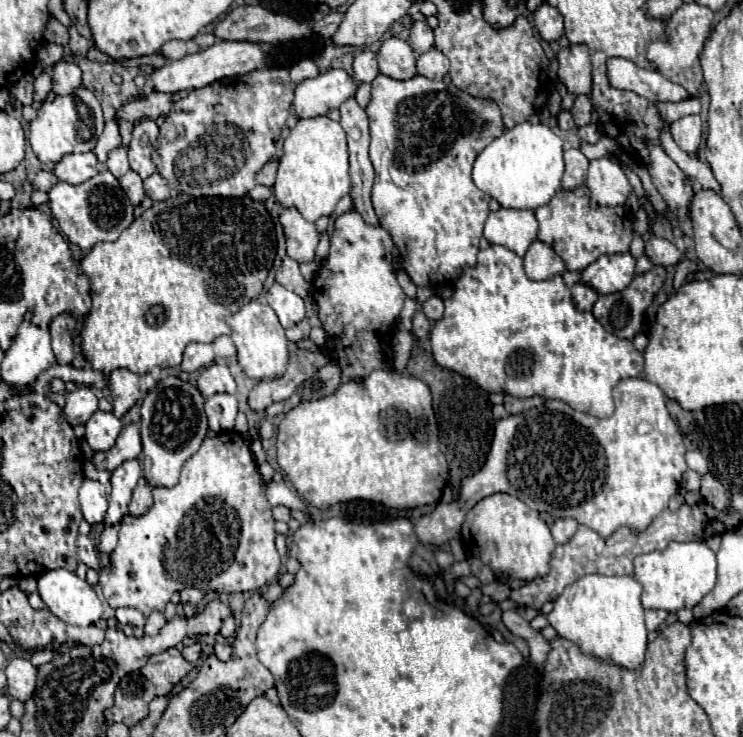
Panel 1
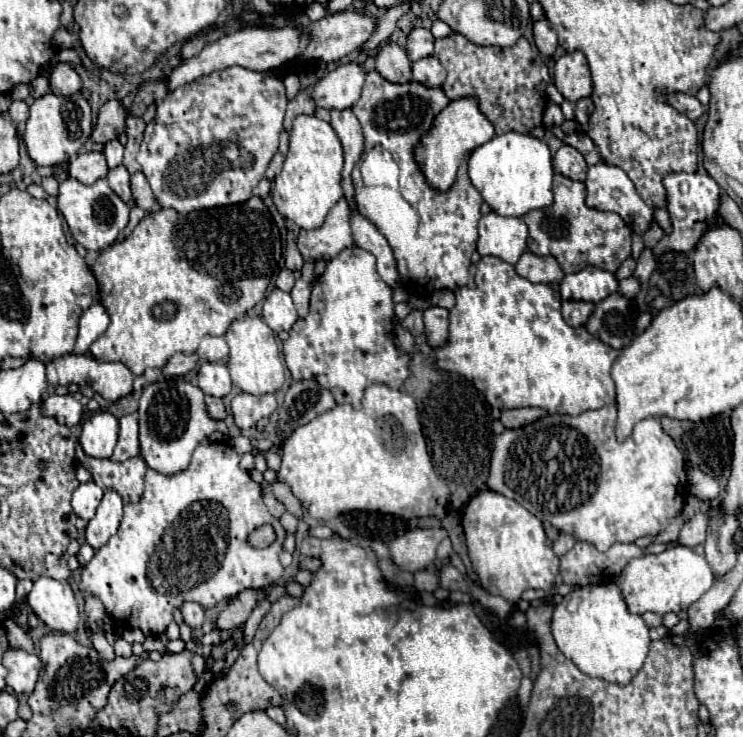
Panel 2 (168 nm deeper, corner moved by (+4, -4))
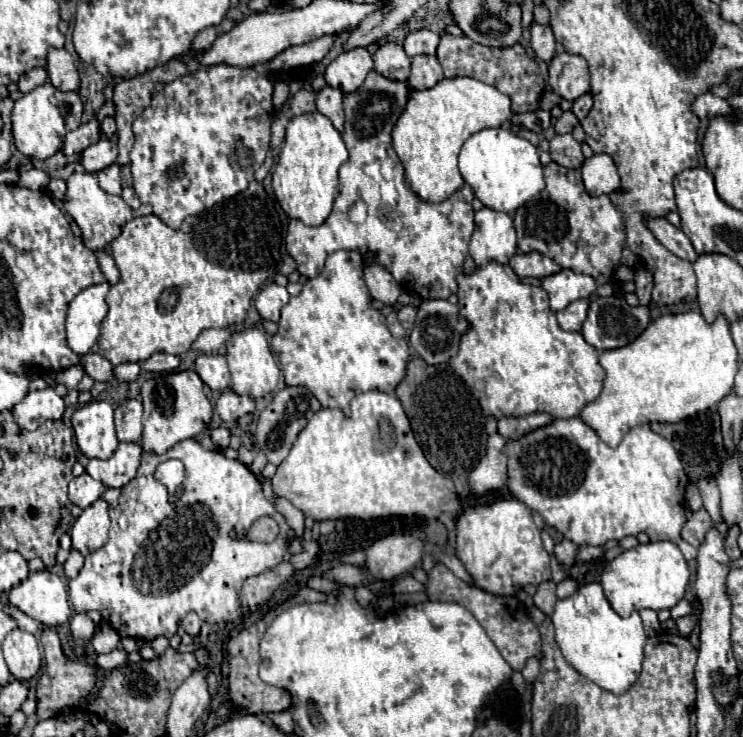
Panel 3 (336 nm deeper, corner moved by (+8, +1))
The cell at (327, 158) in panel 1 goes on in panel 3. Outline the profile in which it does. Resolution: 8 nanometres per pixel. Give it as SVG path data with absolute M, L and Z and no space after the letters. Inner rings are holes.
M318 111L292 117L286 125L286 141L272 173L272 189L284 213L310 227L322 225L338 195L338 169L346 159L348 151L342 135L334 129L328 117Z

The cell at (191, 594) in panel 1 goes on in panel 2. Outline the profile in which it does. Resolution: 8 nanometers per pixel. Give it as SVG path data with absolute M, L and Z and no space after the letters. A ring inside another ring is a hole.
M186 602L182 606L182 616L184 616L184 622L190 626L190 628L200 628L202 622L204 622L204 610L200 604L196 602Z

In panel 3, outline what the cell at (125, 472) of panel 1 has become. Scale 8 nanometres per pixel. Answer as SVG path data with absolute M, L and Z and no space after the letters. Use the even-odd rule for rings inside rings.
M100 497L94 505L82 511L82 515L74 521L70 537L72 547L78 549L82 555L88 555L104 541L108 541L108 529L110 529L110 517L108 517L108 503Z

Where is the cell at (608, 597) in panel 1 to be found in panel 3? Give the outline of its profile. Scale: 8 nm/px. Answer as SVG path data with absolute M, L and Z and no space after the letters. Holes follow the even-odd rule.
M586 583L572 597L560 599L552 613L552 623L556 629L556 643L564 653L564 659L602 689L620 695L628 691L640 675L642 649L646 643L640 615L634 613L630 617L620 617L610 607L600 583ZM574 605L580 613L572 611Z

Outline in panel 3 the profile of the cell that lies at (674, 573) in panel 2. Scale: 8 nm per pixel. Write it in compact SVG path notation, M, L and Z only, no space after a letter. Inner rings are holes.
M656 541L638 545L636 549L628 549L616 559L612 559L602 571L602 587L606 599L610 601L612 609L622 617L628 617L632 611L640 609L672 609L678 601L684 599L688 581L688 563L678 545L670 541Z

